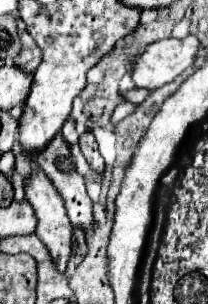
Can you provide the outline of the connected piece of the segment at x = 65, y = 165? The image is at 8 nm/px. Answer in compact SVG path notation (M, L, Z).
M58 134L44 150L42 154L34 154L34 160L36 164L40 166L40 170L50 178L50 182L56 186L58 194L62 196L64 204L66 204L66 212L68 212L68 218L72 222L72 226L80 228L82 232L92 232L94 230L94 212L92 212L92 200L86 192L86 186L84 186L84 176L80 176L76 172L76 166L74 166L74 158L70 154L70 148L66 144L66 140L62 138L62 134Z

